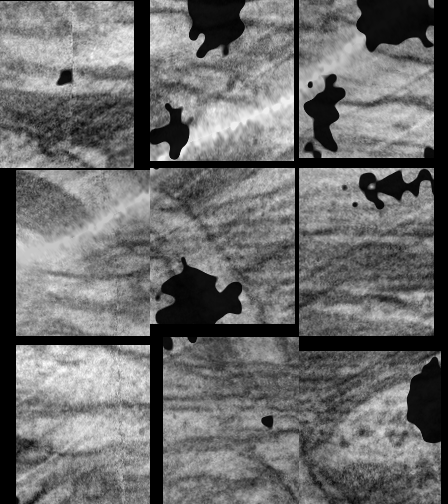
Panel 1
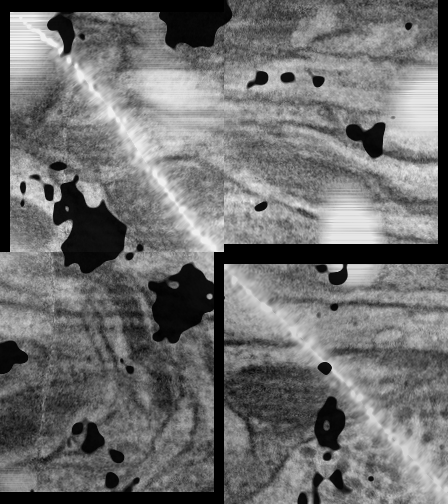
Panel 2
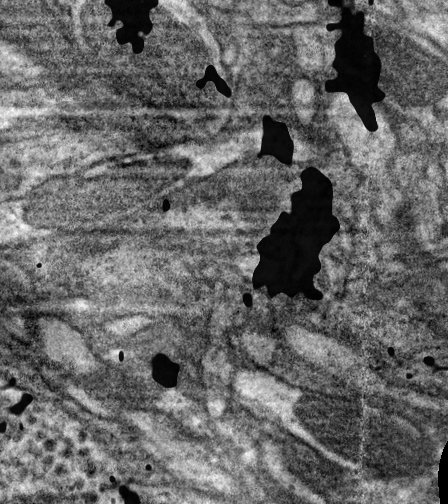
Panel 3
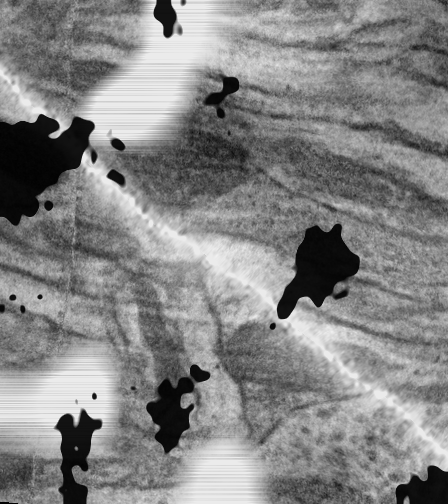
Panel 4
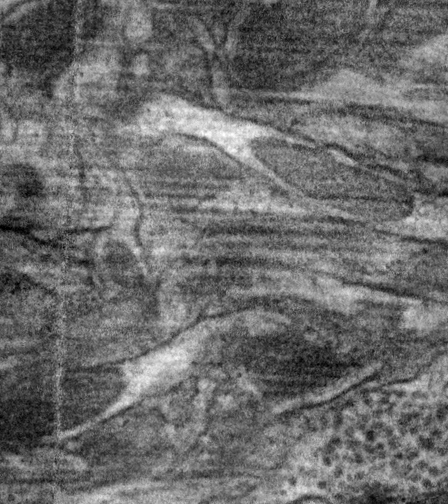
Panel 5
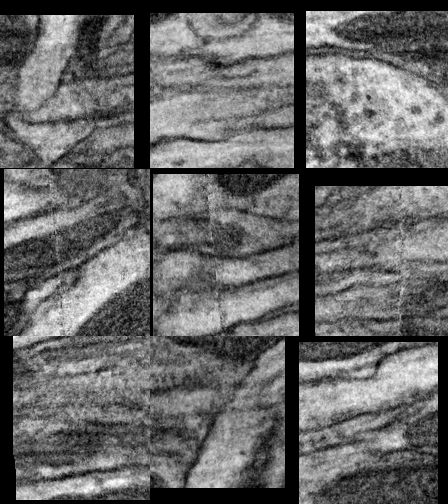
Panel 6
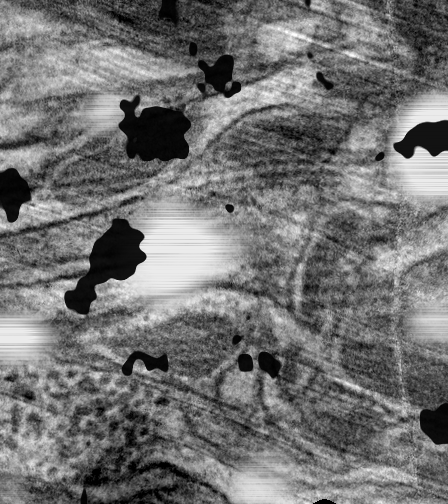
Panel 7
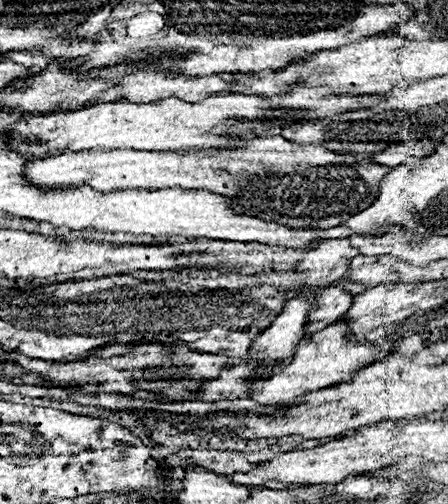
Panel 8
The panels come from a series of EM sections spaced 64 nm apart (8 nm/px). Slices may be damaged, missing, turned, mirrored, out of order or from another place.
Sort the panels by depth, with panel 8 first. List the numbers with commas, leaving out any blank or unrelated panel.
8, 1, 6, 4, 2, 7, 5, 3

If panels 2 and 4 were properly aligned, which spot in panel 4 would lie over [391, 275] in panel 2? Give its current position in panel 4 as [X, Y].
[406, 263]

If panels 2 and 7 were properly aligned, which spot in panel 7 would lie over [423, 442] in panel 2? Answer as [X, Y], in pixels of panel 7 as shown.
[33, 398]

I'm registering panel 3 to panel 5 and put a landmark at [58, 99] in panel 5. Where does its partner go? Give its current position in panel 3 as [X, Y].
[383, 132]

